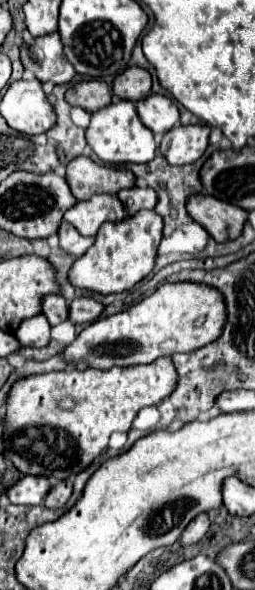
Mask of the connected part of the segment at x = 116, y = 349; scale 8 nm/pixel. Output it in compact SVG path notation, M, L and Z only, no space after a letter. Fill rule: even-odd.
M164 282L154 294L128 310L88 324L64 350L70 354L72 364L84 360L90 368L100 370L150 364L154 358L192 352L216 342L222 336L226 318L228 312L224 296L214 286L198 282Z

